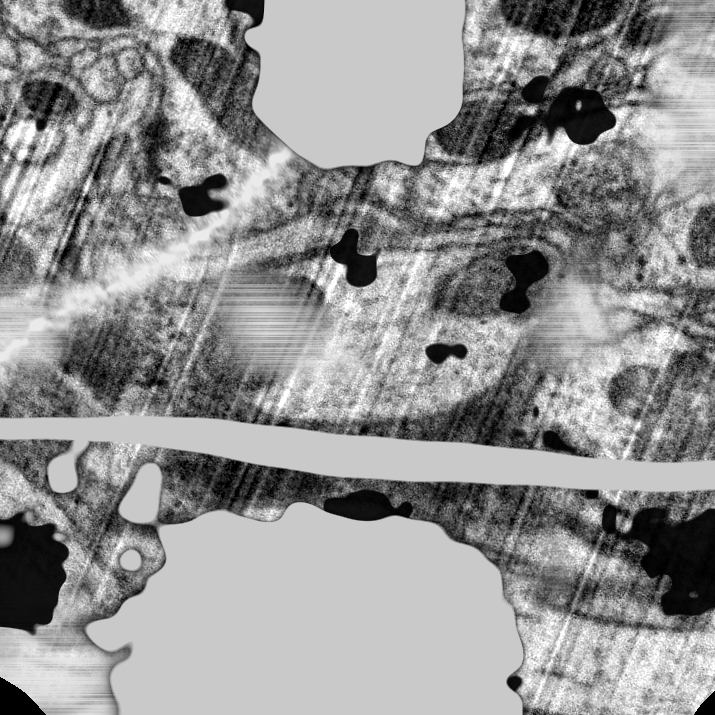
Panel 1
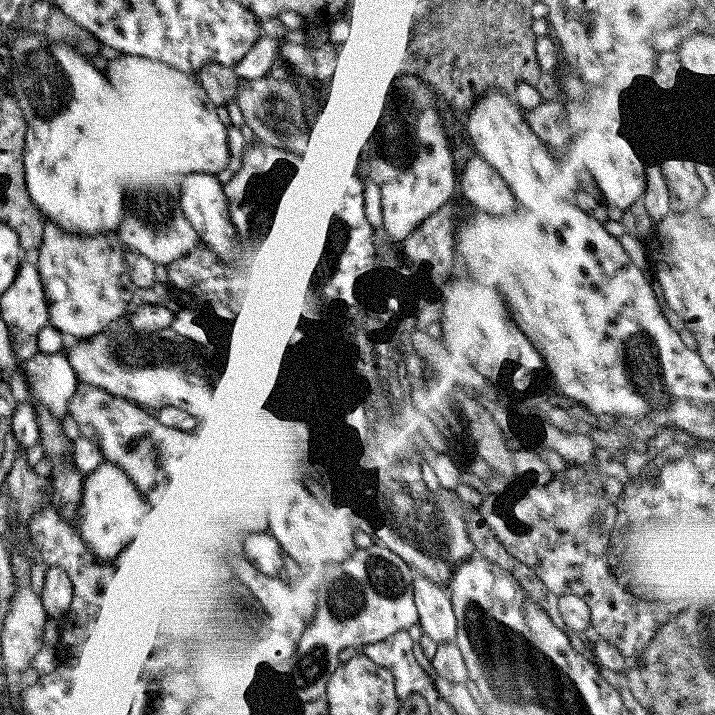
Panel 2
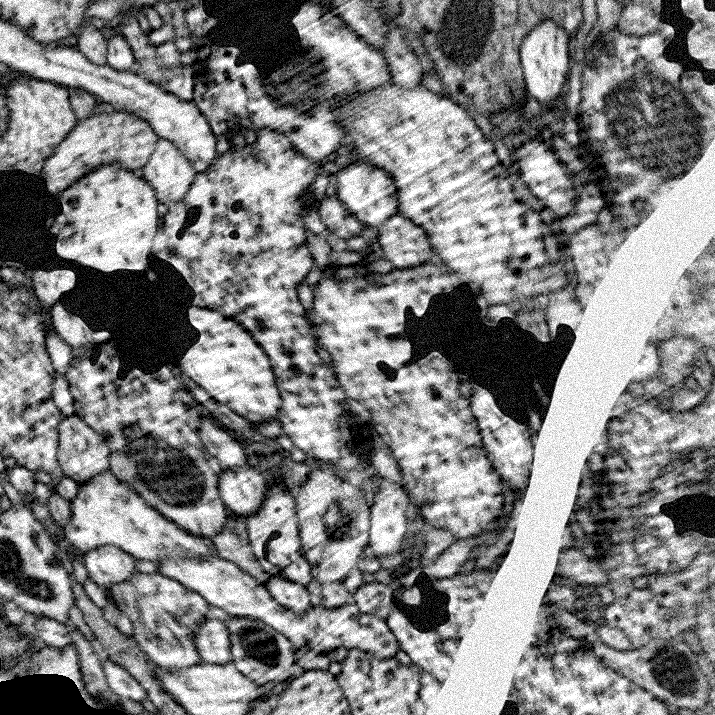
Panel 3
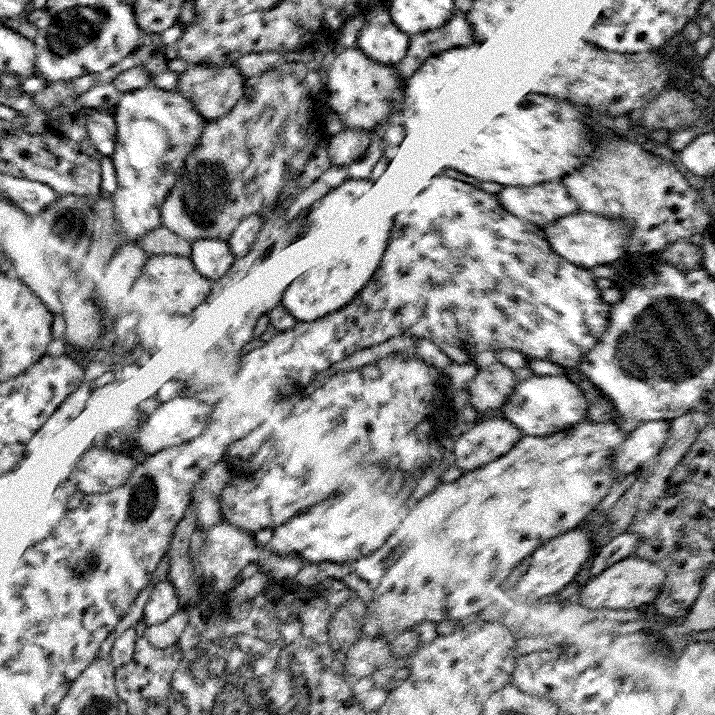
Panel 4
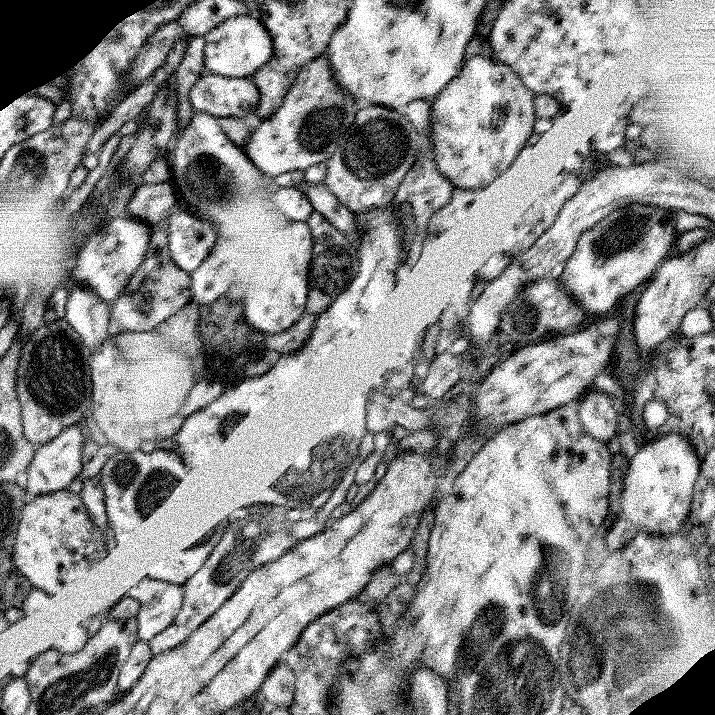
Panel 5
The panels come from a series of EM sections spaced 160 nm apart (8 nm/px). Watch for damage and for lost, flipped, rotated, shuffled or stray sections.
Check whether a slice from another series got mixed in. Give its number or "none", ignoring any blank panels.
1

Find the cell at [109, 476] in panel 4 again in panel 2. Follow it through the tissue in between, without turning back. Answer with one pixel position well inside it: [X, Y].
[449, 662]

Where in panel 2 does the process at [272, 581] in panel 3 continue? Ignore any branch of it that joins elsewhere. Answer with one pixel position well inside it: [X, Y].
[265, 552]

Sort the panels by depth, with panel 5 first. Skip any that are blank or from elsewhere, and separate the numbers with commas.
5, 2, 4, 3

